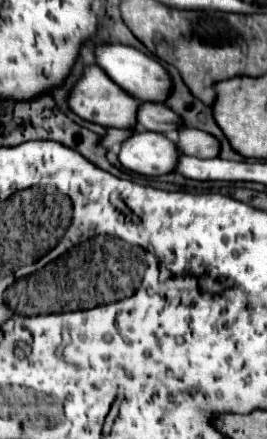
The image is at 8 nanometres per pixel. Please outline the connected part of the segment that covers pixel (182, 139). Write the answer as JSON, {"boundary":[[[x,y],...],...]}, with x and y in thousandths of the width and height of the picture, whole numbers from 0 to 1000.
{"boundary":[[[682,292],[659,314],[659,333],[674,351],[734,355],[734,360],[809,360],[816,355],[816,319],[779,301],[734,292]]]}

